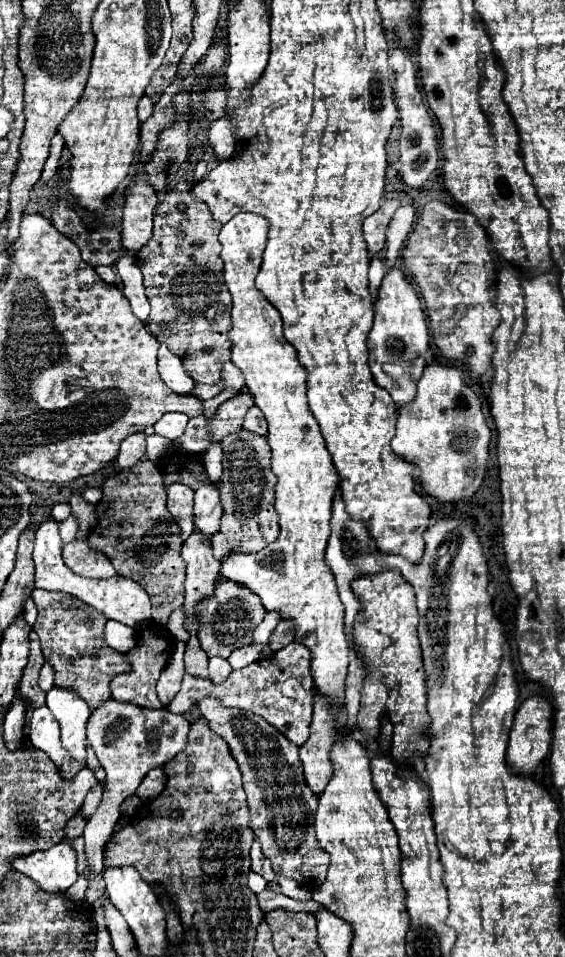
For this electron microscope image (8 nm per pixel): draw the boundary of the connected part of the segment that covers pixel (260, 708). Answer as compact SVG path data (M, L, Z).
M289 643L267 661L255 661L243 669L233 671L225 683L215 685L210 680L195 679L185 675L183 687L173 701L175 713L185 713L197 697L209 693L209 697L221 701L225 707L237 707L261 715L267 723L271 723L279 733L283 733L291 743L301 747L309 739L309 725L313 715L313 679L309 671L311 653L303 649L303 645Z

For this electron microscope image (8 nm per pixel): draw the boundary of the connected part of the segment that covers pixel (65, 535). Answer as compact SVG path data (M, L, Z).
M71 515L71 517L67 517L65 521L61 521L61 523L59 523L59 533L61 533L63 543L73 541L73 539L77 537L77 531L79 531L79 521L77 521L73 515Z

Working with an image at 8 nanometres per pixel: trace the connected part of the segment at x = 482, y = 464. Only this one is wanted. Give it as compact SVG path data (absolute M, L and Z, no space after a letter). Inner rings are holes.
M433 361L425 367L421 381L417 383L417 401L399 409L397 419L397 435L391 441L395 455L413 463L419 469L419 481L425 495L435 497L439 503L455 503L465 497L473 497L483 483L483 475L489 459L489 441L491 431L485 425L485 417L481 411L481 399L467 385L467 373L453 365L441 365Z

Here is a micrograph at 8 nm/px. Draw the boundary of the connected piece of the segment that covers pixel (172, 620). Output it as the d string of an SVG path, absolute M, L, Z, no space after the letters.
M183 609L173 611L171 617L169 617L169 621L167 621L167 629L169 629L169 633L171 633L177 641L187 641L187 639L189 639L189 633L185 631L183 621L185 621L185 613L183 613Z

